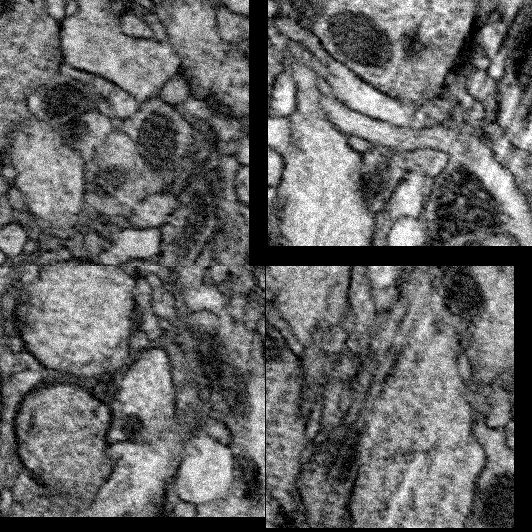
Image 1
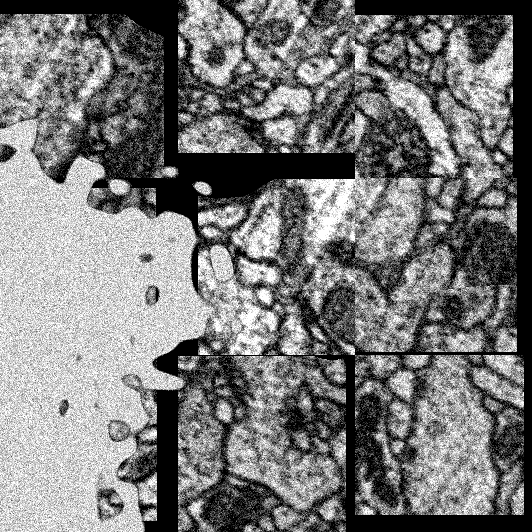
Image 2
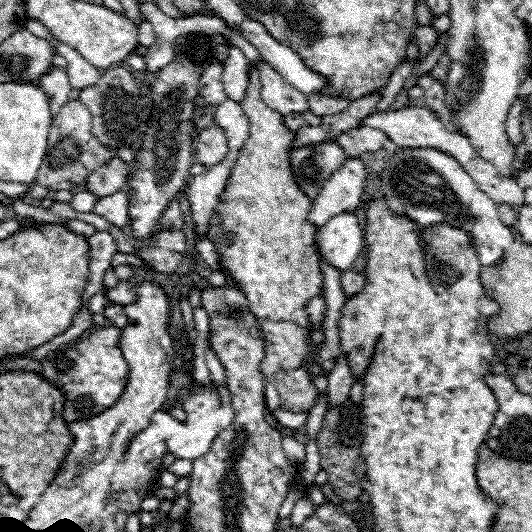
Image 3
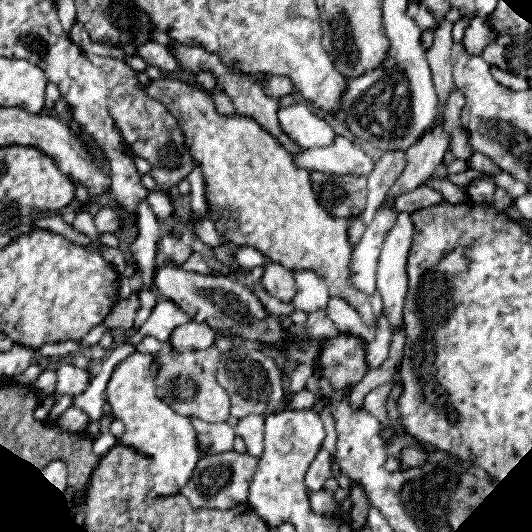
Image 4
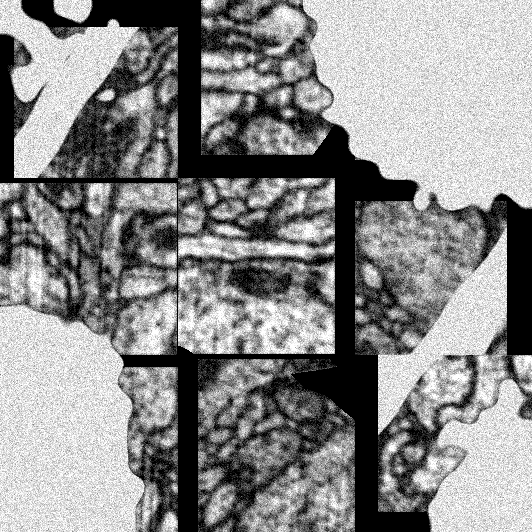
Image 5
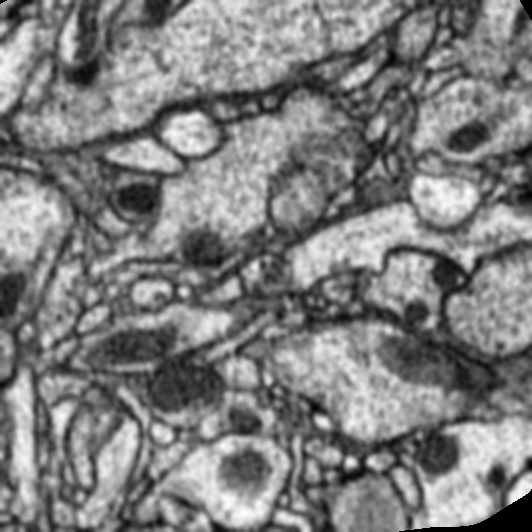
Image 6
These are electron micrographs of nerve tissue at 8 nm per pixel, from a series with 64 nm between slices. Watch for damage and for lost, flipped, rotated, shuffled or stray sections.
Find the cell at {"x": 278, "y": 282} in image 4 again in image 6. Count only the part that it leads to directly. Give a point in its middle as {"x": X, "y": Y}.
{"x": 145, "y": 293}

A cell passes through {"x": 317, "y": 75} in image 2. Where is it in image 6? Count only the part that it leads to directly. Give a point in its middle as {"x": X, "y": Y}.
{"x": 238, "y": 371}

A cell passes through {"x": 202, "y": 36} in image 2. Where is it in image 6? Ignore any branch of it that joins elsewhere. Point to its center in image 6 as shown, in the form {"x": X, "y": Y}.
{"x": 236, "y": 477}

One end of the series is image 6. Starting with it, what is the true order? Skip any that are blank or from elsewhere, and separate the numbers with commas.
6, 5, 3, 4, 1, 2

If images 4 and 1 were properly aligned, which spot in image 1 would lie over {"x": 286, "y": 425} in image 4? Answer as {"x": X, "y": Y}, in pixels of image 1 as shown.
{"x": 148, "y": 82}

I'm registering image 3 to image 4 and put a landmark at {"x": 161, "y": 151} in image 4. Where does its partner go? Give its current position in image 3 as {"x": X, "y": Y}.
{"x": 233, "y": 324}

